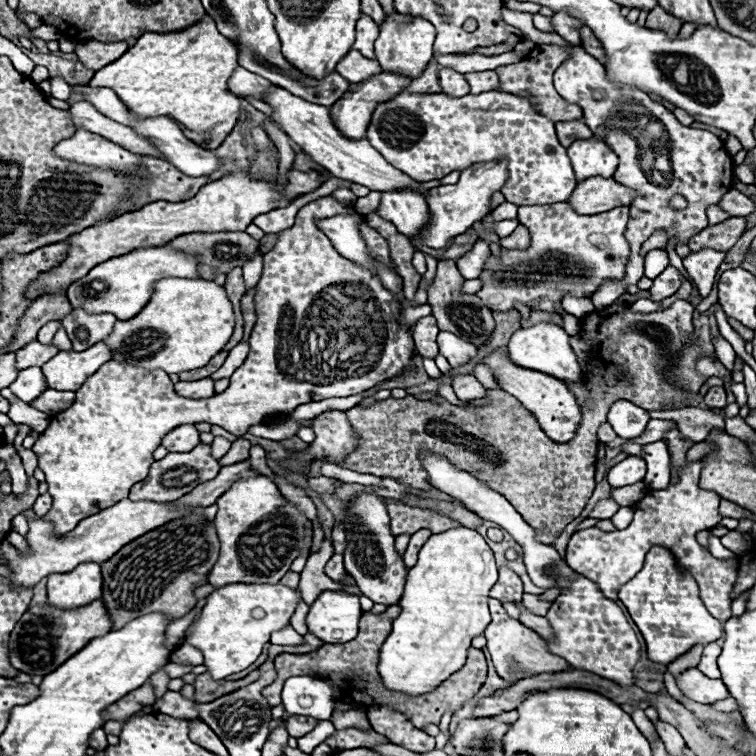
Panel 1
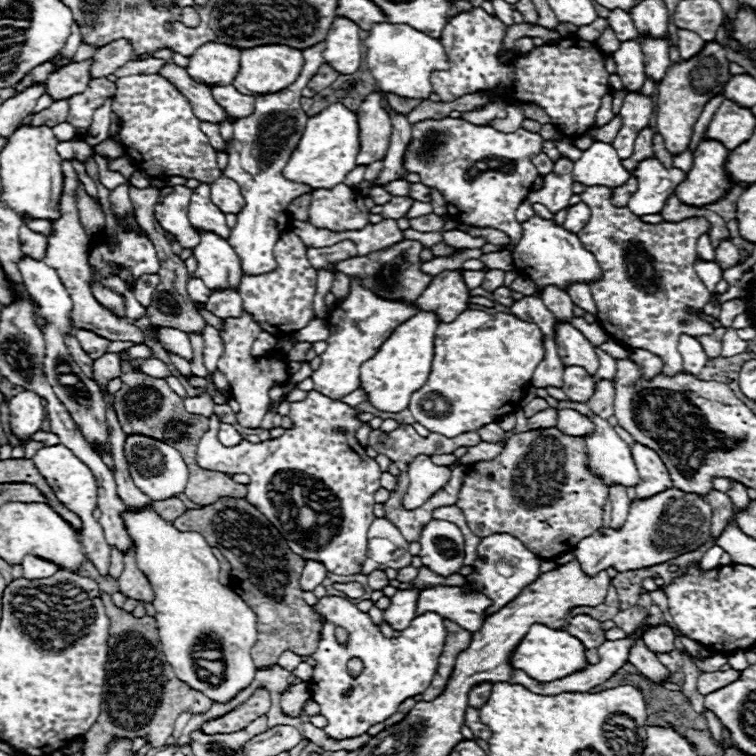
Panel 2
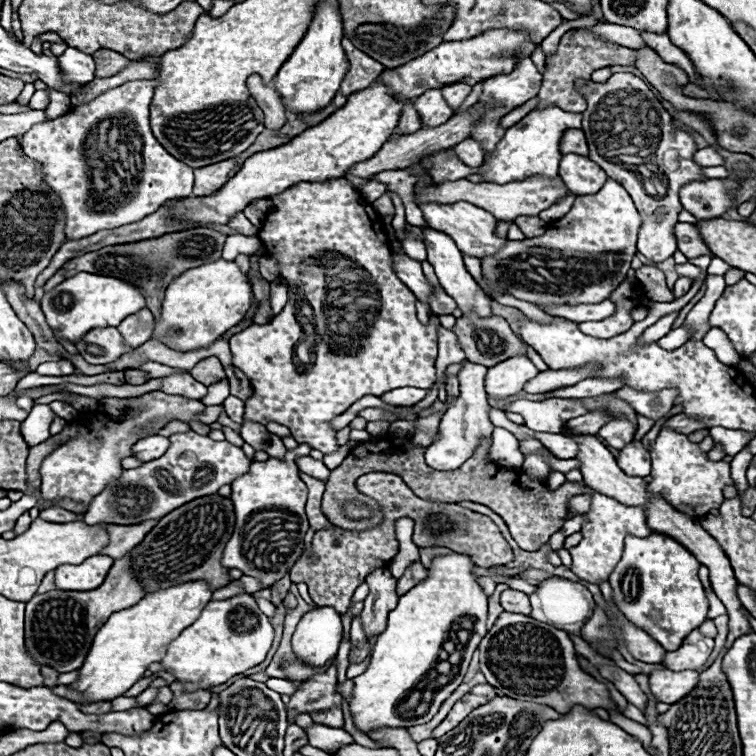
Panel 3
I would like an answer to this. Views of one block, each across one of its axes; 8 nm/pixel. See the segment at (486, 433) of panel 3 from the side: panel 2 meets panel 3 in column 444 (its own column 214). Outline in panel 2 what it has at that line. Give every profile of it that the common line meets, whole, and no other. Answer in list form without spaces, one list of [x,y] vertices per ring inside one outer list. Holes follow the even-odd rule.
[[[310,390],[302,402],[290,402],[288,418],[294,422],[280,438],[264,440],[260,444],[252,444],[242,440],[238,446],[224,446],[218,440],[220,420],[216,414],[210,416],[210,428],[198,442],[196,462],[198,466],[214,472],[224,474],[248,474],[248,496],[246,500],[256,506],[286,538],[290,550],[304,560],[316,560],[326,566],[328,572],[338,576],[358,574],[366,560],[368,552],[368,528],[374,522],[374,494],[380,488],[382,470],[378,468],[376,460],[370,458],[356,440],[356,430],[364,424],[358,420],[362,414],[358,408],[348,406],[340,400],[332,400],[316,390]]]

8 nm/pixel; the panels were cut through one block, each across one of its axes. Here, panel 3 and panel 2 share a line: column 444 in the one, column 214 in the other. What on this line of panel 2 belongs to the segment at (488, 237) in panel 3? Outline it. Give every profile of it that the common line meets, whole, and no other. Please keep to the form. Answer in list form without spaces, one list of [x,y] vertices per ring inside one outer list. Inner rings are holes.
[[[200,184],[198,188],[194,188],[194,198],[190,200],[190,222],[194,228],[204,232],[214,232],[224,240],[228,240],[230,236],[224,212],[210,200],[208,184]]]

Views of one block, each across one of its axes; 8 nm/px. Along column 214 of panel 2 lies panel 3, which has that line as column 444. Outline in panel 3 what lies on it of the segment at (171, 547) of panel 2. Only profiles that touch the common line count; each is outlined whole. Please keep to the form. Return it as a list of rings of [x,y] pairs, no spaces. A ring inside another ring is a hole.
[[[456,552],[440,556],[432,562],[430,572],[432,574],[422,584],[414,586],[400,598],[398,606],[390,612],[386,630],[376,638],[368,668],[360,676],[352,678],[354,688],[348,706],[356,730],[362,734],[370,734],[378,728],[410,728],[430,722],[442,702],[462,684],[472,652],[486,634],[488,598],[476,584],[476,576],[470,572],[470,556]]]

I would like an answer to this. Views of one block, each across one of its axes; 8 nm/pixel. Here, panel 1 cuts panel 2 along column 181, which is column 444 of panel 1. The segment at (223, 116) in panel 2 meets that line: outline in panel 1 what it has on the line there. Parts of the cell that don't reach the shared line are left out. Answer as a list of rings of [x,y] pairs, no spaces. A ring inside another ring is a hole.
[[[454,68],[440,70],[440,86],[446,94],[452,94],[452,96],[464,96],[470,92],[470,86],[468,86],[464,74],[456,72]]]

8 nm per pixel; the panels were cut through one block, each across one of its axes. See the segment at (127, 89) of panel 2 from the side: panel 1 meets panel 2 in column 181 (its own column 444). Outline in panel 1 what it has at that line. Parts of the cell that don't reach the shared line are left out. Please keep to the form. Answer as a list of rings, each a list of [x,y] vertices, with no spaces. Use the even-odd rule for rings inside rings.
[[[402,90],[394,98],[380,102],[376,106],[376,110],[372,112],[372,120],[368,124],[366,138],[372,146],[376,146],[376,150],[380,150],[380,154],[388,162],[392,162],[392,166],[396,166],[410,178],[416,178],[416,182],[440,180],[454,170],[462,172],[482,162],[498,162],[498,160],[506,162],[508,180],[502,186],[502,194],[506,196],[508,202],[516,206],[544,206],[544,204],[566,202],[576,188],[574,170],[566,156],[566,148],[560,146],[556,138],[554,122],[542,116],[530,104],[528,98],[500,92],[500,90],[466,94],[460,98],[448,96],[444,92],[410,94],[408,90]]]

